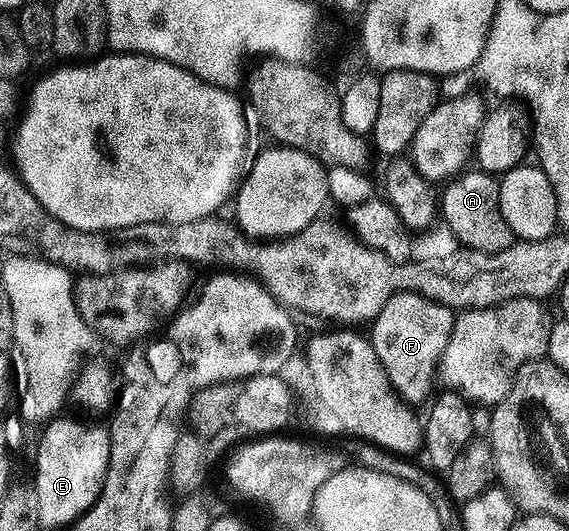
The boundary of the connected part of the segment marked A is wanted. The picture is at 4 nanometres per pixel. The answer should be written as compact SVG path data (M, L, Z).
M477 168L467 169L445 183L446 191L440 194L440 218L454 233L459 247L491 254L508 248L515 241L513 231L501 215L498 183L499 179L495 175Z

